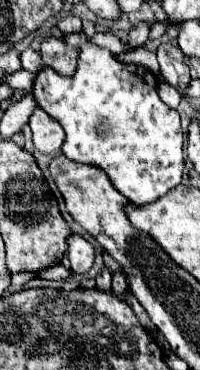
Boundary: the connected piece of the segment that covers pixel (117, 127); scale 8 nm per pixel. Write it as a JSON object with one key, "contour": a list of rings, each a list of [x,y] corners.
{"contour":[[[84,32],[68,34],[64,38],[66,44],[80,48],[78,56],[78,70],[72,78],[60,76],[52,68],[42,68],[34,82],[34,98],[42,110],[46,110],[54,120],[60,122],[60,126],[66,132],[66,140],[62,144],[62,154],[74,162],[94,164],[102,168],[114,188],[122,192],[130,202],[134,204],[150,204],[162,198],[166,192],[176,188],[182,180],[184,170],[184,152],[182,152],[182,128],[180,128],[180,116],[176,110],[168,108],[160,96],[156,78],[150,70],[138,68],[132,64],[122,64],[110,54],[108,50],[90,44],[88,36]]]}

